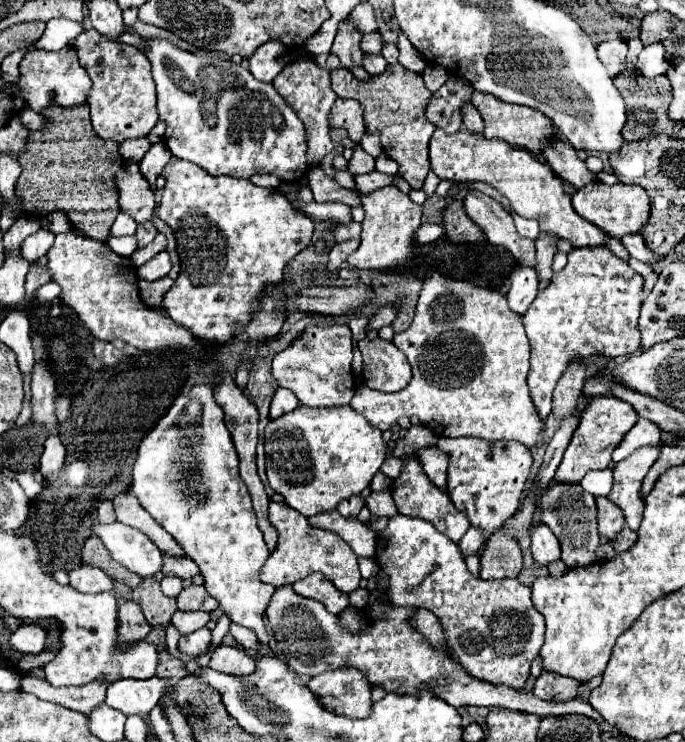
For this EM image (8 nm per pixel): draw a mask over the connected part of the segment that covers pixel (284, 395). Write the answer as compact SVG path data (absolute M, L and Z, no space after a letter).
M278 389L272 397L272 405L270 405L270 419L278 419L288 411L294 411L300 403L296 401L294 393L288 393L288 389Z

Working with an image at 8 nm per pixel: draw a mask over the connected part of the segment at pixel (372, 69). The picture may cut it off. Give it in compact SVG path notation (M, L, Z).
M364 57L364 69L370 73L370 75L382 75L386 71L388 63L384 61L384 57Z

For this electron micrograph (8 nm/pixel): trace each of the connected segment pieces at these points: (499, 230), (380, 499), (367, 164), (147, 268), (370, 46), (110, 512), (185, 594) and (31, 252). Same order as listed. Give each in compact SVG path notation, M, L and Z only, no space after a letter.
M468 189L464 197L464 209L468 217L486 233L486 239L490 243L502 243L518 263L534 267L536 247L532 239L524 239L516 233L514 221L510 213L492 197L488 197L482 191Z
M370 493L370 497L366 499L366 507L370 509L372 519L378 519L378 517L392 519L398 515L390 493Z
M355 143L354 153L348 162L348 171L353 175L365 174L375 169L375 159L368 155L359 143Z
M166 251L154 255L150 261L146 261L142 267L138 267L138 279L144 279L144 281L158 281L162 277L168 275L170 271L170 257Z
M372 31L372 33L366 33L362 37L362 49L368 55L380 55L382 53L382 45L384 45L384 39L382 39L380 31Z
M110 501L100 503L100 507L98 507L98 521L100 523L112 523L112 521L116 521L114 519L114 507L112 507Z
M192 585L178 595L178 609L180 611L214 611L218 609L218 605L214 597L206 593L204 585Z
M40 229L36 235L30 235L30 237L24 239L22 253L30 263L34 263L34 261L38 261L42 255L46 255L50 251L52 243L54 243L54 233L46 231L46 229Z

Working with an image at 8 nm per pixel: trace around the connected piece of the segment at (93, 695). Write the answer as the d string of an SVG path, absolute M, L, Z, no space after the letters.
M32 675L22 677L22 691L32 693L38 699L58 703L72 711L80 711L84 715L90 715L92 709L104 703L106 687L108 685L102 679L82 685L82 687L52 687L48 685L46 679L36 679Z

